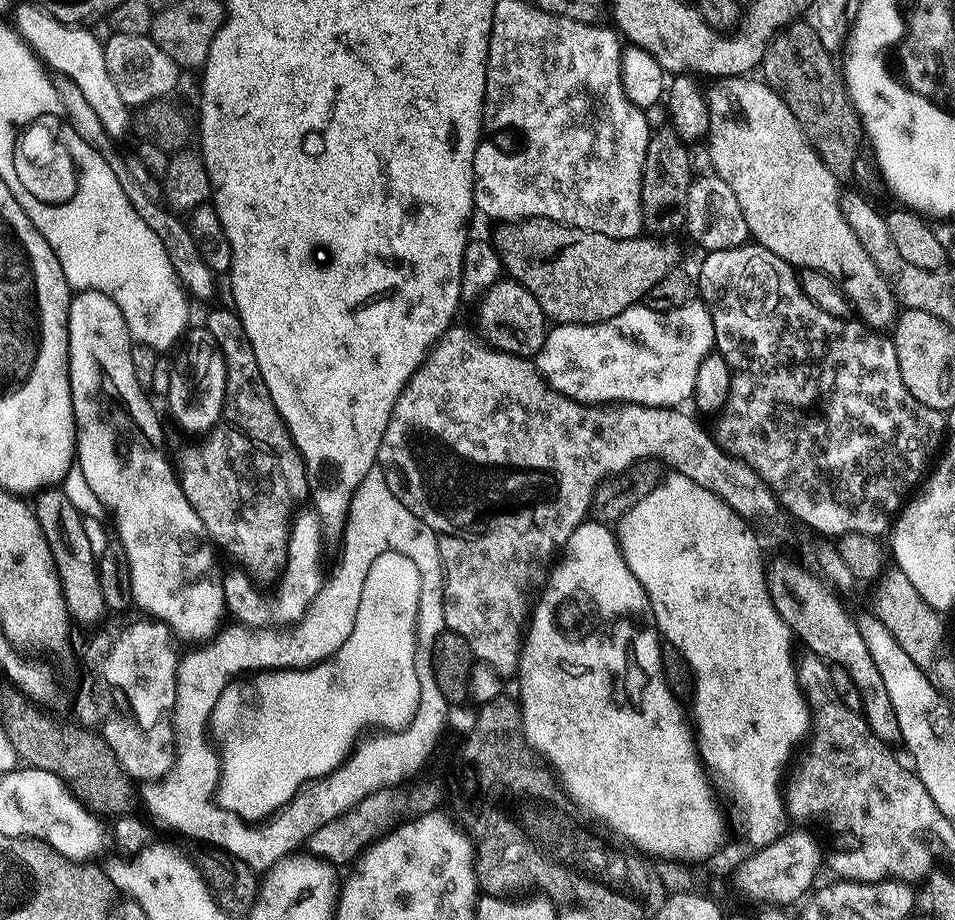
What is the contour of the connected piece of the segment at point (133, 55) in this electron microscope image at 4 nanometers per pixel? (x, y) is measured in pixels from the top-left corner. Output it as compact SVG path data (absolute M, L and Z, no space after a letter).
M112 32L109 40L103 41L106 70L110 70L110 82L126 102L129 109L139 110L152 100L165 99L176 88L176 79L182 76L181 69L176 63L153 41L151 35L118 34Z

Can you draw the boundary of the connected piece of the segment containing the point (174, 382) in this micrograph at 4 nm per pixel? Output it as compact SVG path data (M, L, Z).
M204 326L189 327L179 348L180 353L171 357L170 390L166 397L168 412L182 431L207 434L219 422L224 409L224 391L228 373L224 365L224 355L221 354L216 339Z

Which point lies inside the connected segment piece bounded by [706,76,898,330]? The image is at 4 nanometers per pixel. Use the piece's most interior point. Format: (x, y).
(791, 200)

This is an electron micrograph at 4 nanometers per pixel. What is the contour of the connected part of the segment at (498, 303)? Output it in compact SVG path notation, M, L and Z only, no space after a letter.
M502 278L489 290L478 306L480 324L484 327L483 339L493 348L501 352L509 352L515 356L535 358L542 350L544 339L548 336L550 327L542 306L538 306L538 298L530 294L517 281L511 278Z

